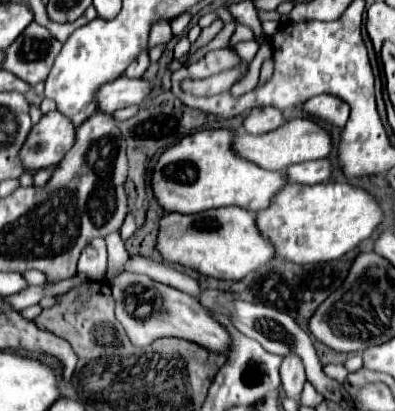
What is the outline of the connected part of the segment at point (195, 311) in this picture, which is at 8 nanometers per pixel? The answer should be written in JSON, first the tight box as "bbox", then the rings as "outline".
{"bbox":[111,272,229,354],"outline":[[[123,272],[121,276],[117,276],[111,284],[111,290],[115,298],[115,316],[123,324],[127,336],[135,346],[147,346],[157,338],[175,336],[205,346],[215,354],[229,352],[229,330],[225,330],[225,326],[221,326],[221,322],[217,322],[211,312],[193,296],[159,284],[149,276],[137,276],[131,272]]]}

